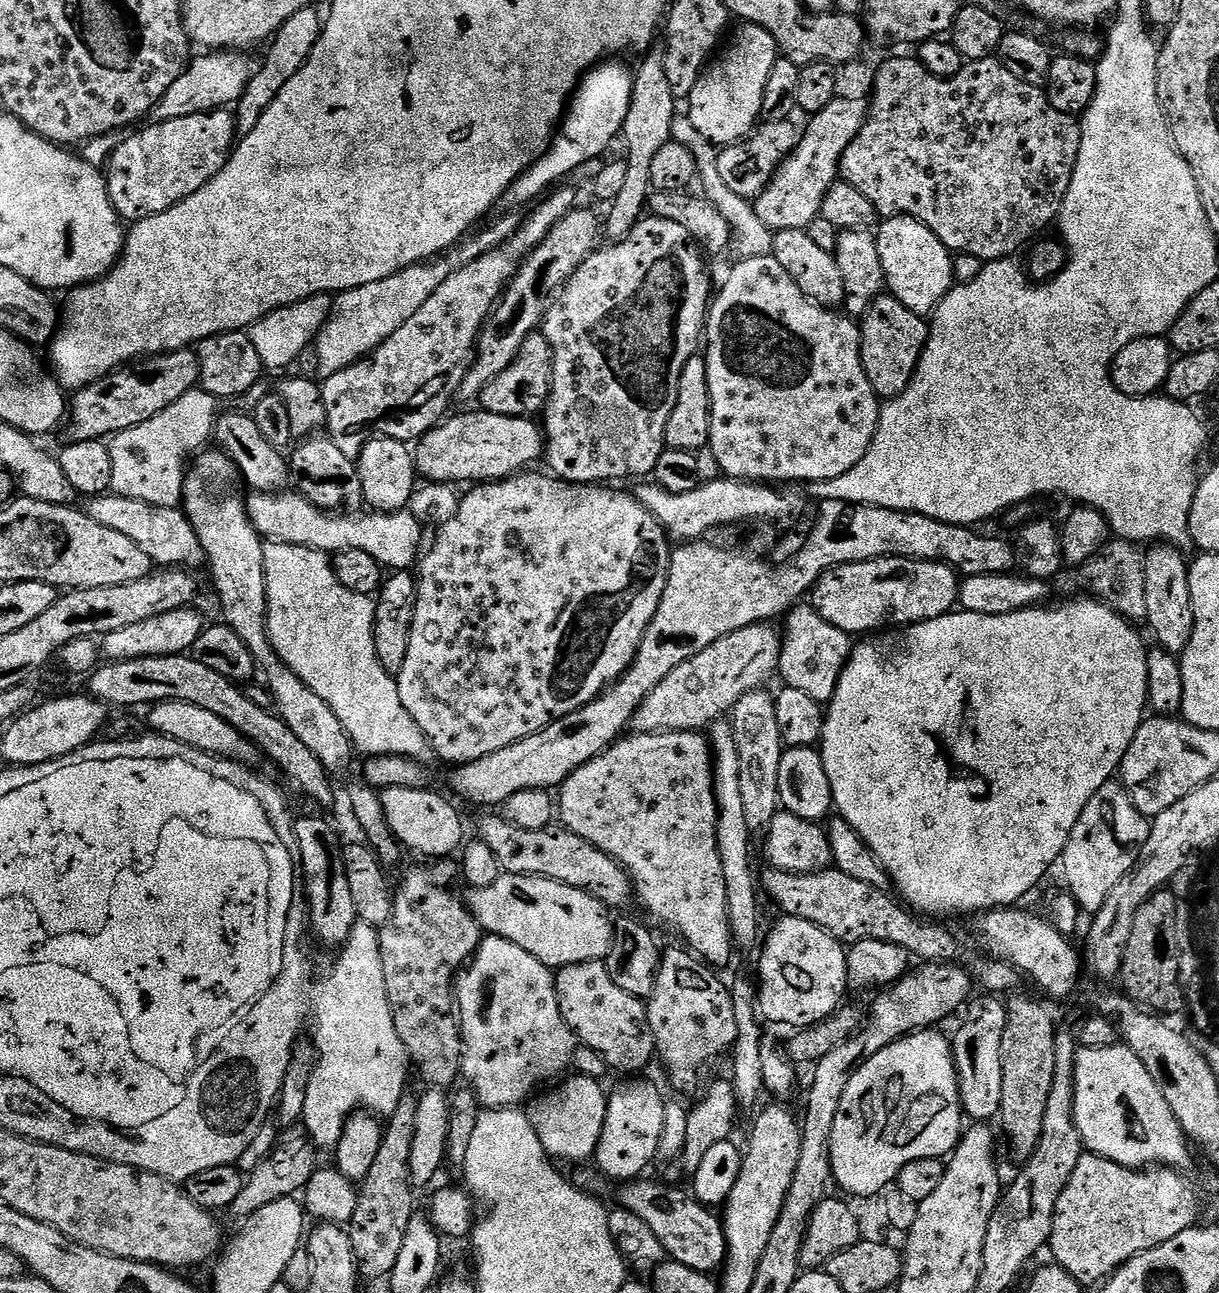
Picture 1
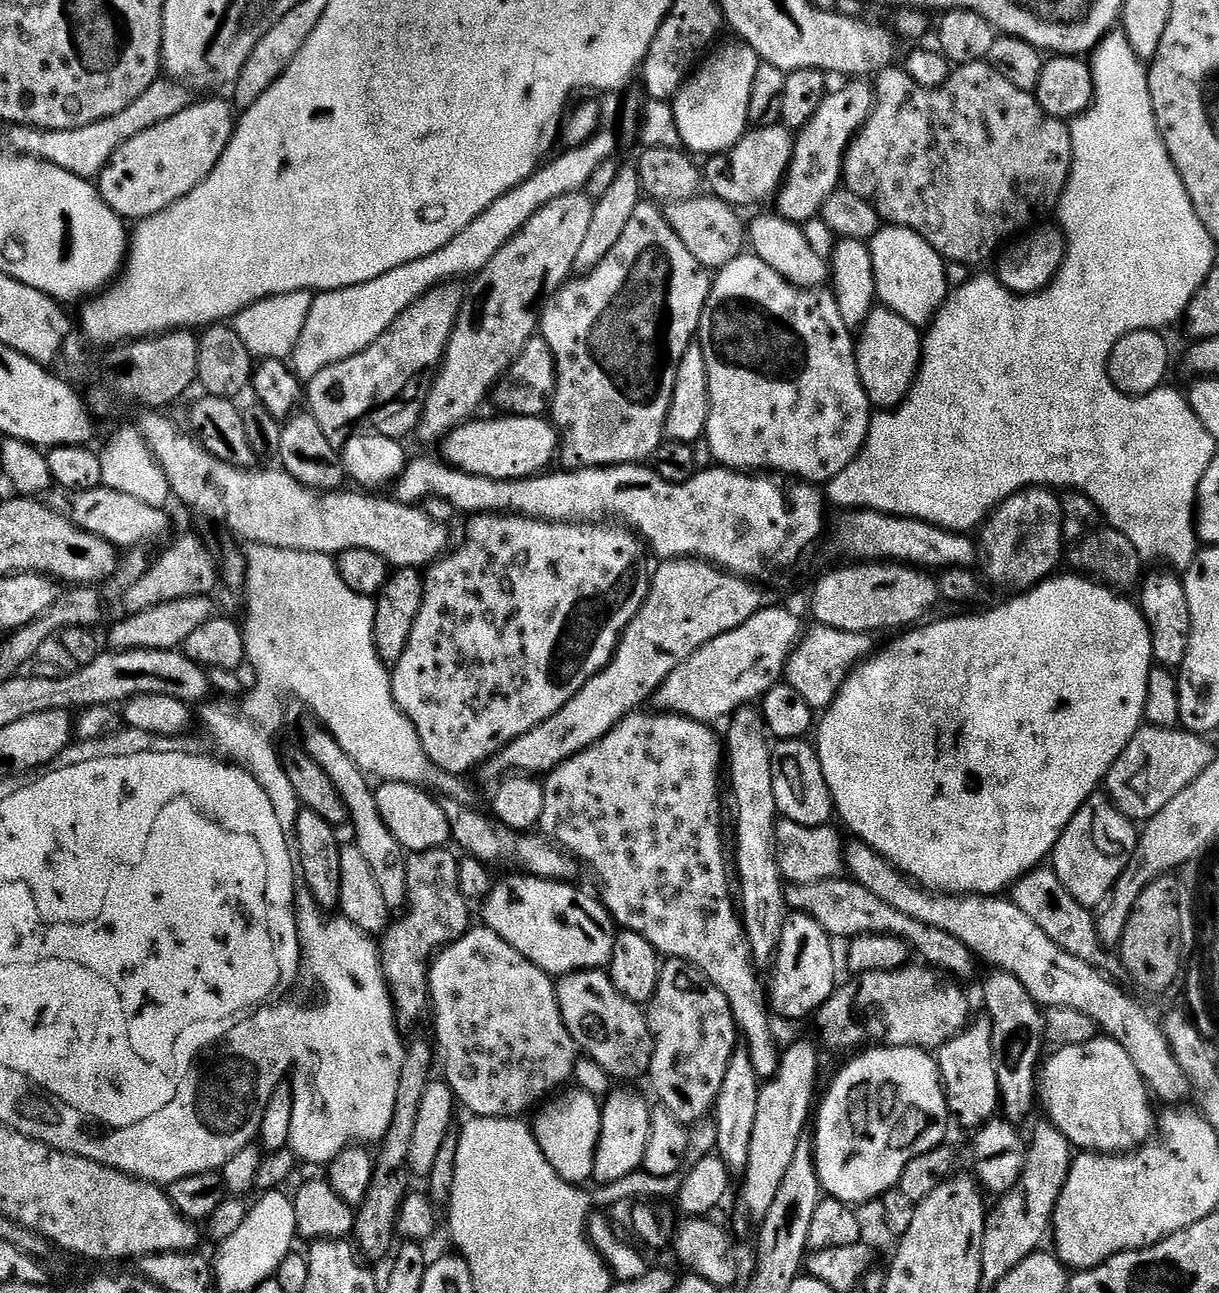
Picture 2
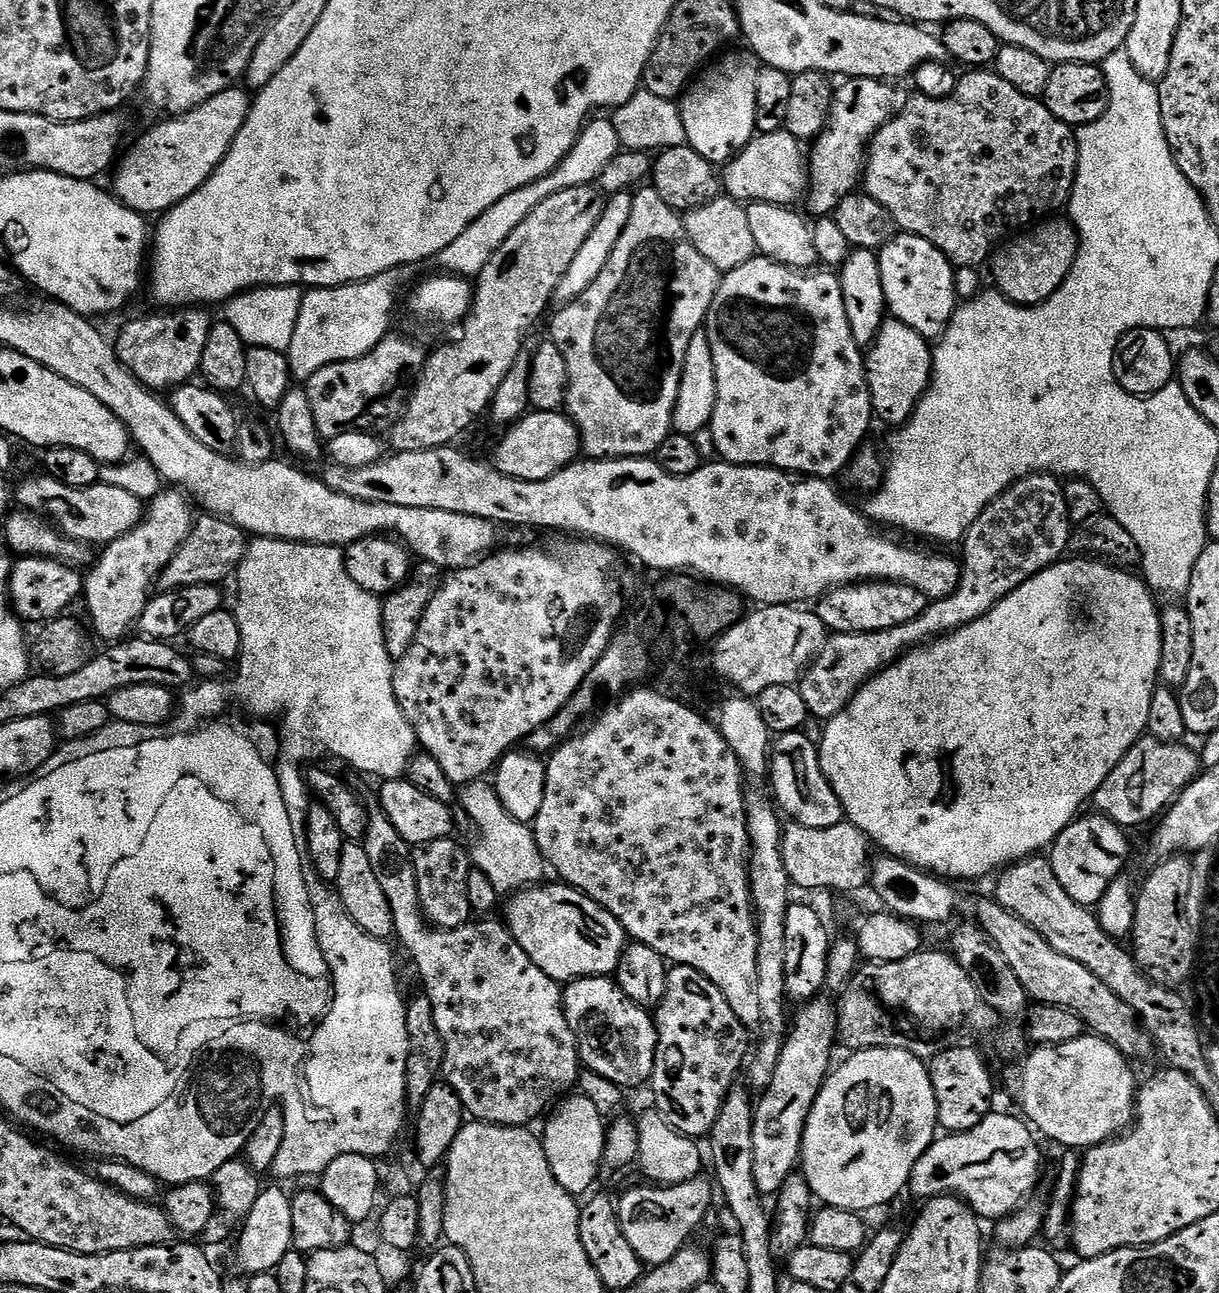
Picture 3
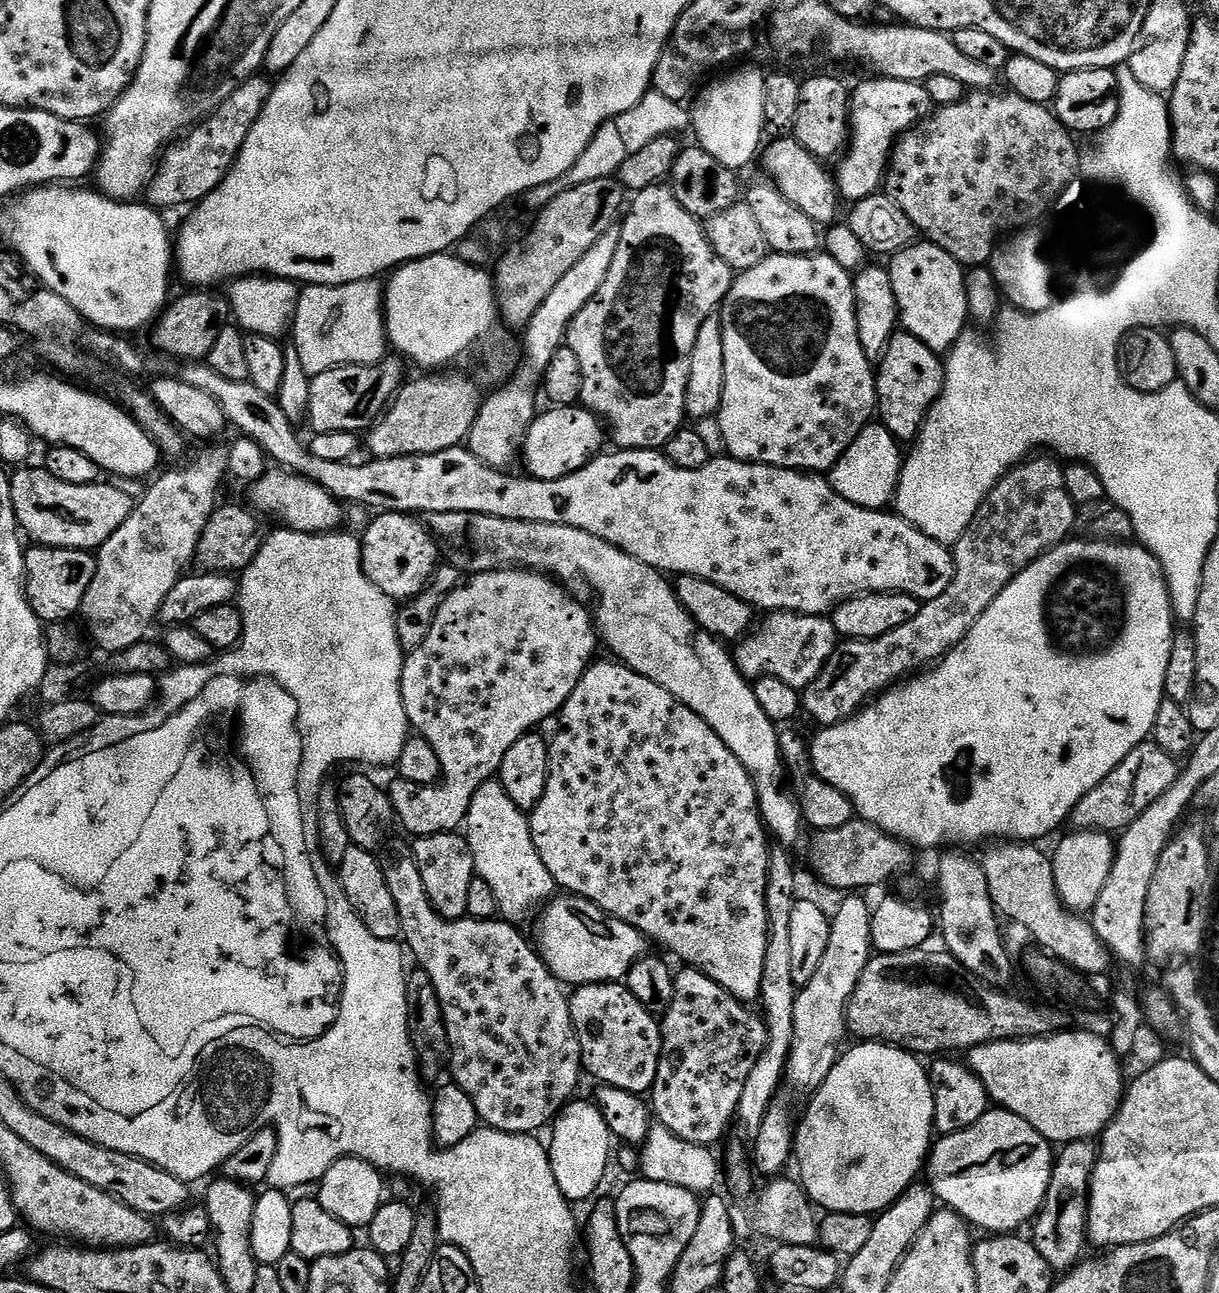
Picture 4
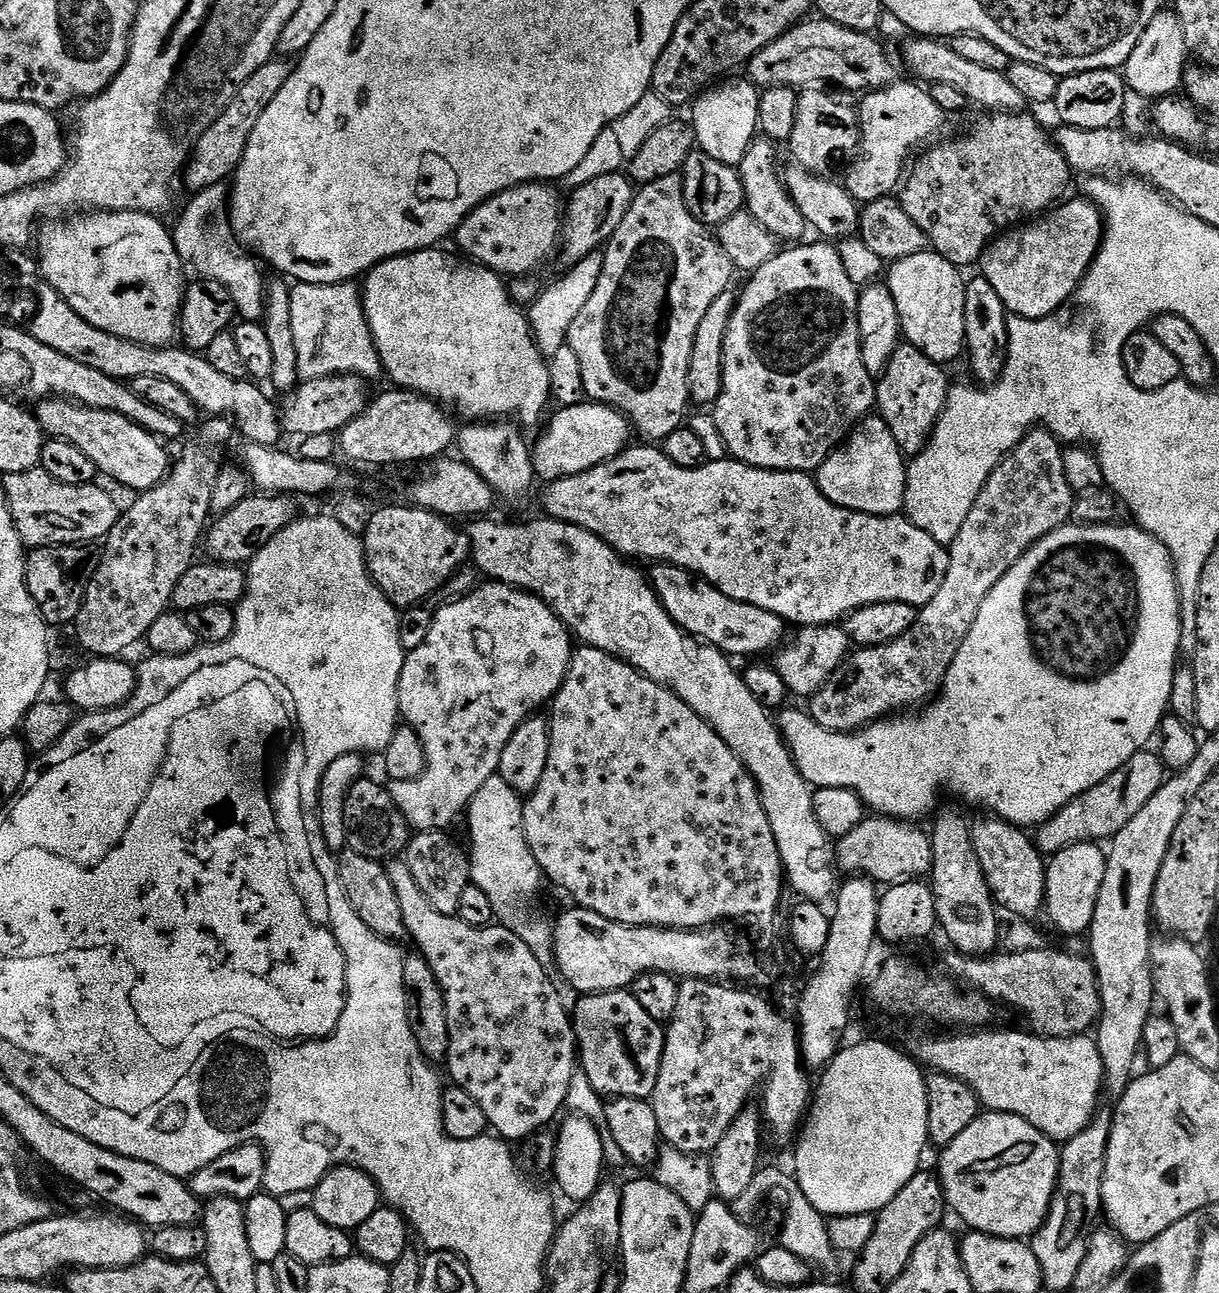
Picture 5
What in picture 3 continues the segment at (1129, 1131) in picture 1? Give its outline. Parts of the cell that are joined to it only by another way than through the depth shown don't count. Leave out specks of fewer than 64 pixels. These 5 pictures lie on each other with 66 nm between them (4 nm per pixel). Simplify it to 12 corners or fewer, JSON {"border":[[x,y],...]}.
{"border":[[1095,1034],[1023,1057],[1023,1119],[1064,1150],[1136,1114],[1129,1057]]}

